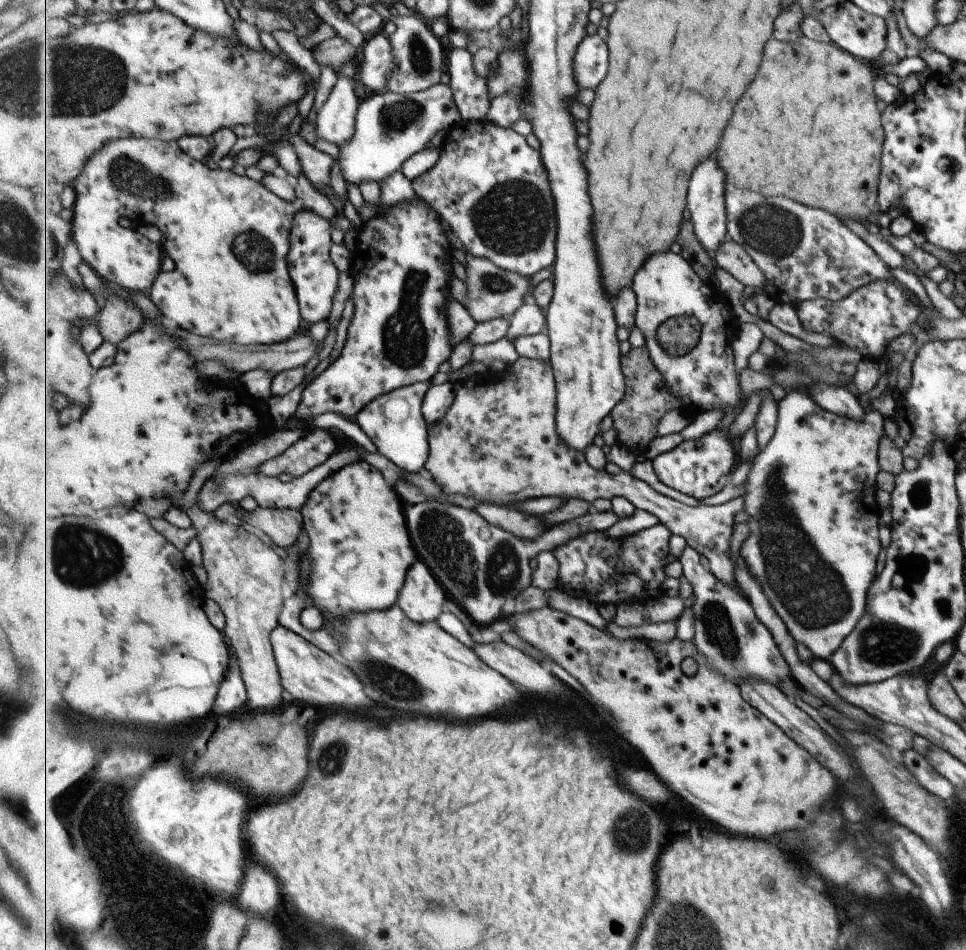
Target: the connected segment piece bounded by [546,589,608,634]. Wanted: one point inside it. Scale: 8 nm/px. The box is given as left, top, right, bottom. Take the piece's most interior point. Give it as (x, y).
(581, 608)

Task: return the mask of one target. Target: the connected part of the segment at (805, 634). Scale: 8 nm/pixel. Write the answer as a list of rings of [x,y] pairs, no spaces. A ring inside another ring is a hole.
[[[791,391],[786,397],[778,402],[778,424],[774,438],[770,444],[754,458],[749,477],[746,481],[746,493],[744,511],[750,517],[747,526],[750,530],[746,534],[741,555],[742,560],[746,563],[750,574],[757,580],[765,595],[769,598],[771,605],[776,612],[782,617],[787,629],[795,642],[803,642],[803,646],[815,656],[827,660],[831,654],[834,654],[842,645],[854,628],[858,625],[858,620],[862,618],[863,612],[866,611],[866,593],[873,583],[875,574],[875,565],[877,556],[882,549],[878,540],[878,526],[880,509],[876,504],[876,475],[880,472],[876,460],[876,451],[878,450],[877,442],[883,433],[883,424],[885,418],[879,415],[875,410],[867,410],[864,418],[859,421],[851,418],[835,416],[829,414],[825,409],[821,410],[807,394],[803,392]]]

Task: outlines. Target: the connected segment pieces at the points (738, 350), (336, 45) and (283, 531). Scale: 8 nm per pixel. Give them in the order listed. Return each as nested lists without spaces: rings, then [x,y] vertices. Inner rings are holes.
[[[740,324],[738,331],[733,336],[732,348],[736,357],[738,372],[743,368],[748,368],[751,354],[761,349],[764,342],[763,332],[757,324]]]
[[[335,36],[319,43],[311,52],[313,52],[314,58],[319,65],[333,68],[339,76],[340,71],[355,58],[357,48],[353,44],[349,44],[347,40]]]
[[[225,503],[213,513],[223,522],[234,519],[247,530],[262,535],[273,542],[277,549],[285,551],[297,542],[304,528],[302,511],[296,509],[265,509],[256,507],[252,512],[243,512],[237,505]]]

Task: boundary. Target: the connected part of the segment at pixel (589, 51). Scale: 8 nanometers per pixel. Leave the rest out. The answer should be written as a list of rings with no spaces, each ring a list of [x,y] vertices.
[[[586,36],[582,41],[583,48],[579,48],[579,52],[575,54],[575,80],[579,80],[579,88],[597,88],[607,72],[609,72],[609,50],[607,50],[607,42],[599,36]]]

